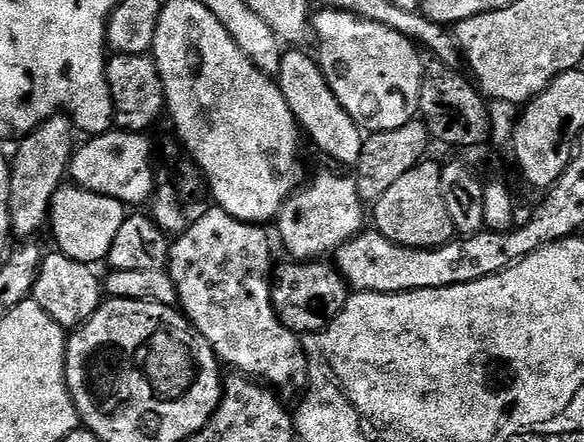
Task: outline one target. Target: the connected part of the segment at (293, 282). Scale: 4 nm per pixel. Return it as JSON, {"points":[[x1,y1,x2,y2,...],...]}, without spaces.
{"points":[[293,260,288,263,278,263,273,270,271,283,277,317,283,322,283,326,287,326,287,330,297,335,320,332,342,312,343,306,350,298,351,289,332,263,323,260]]}

